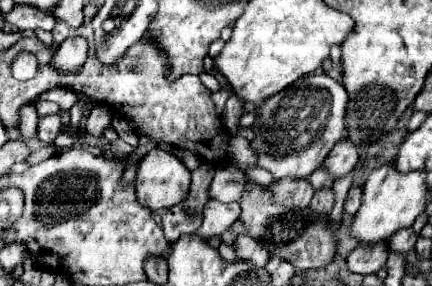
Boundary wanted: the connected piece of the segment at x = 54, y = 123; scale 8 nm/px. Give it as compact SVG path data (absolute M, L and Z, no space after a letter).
M58 113L40 119L38 121L38 131L36 131L36 137L40 139L40 143L52 145L54 139L56 139L56 135L60 133L60 125L62 125L62 119L60 119Z

